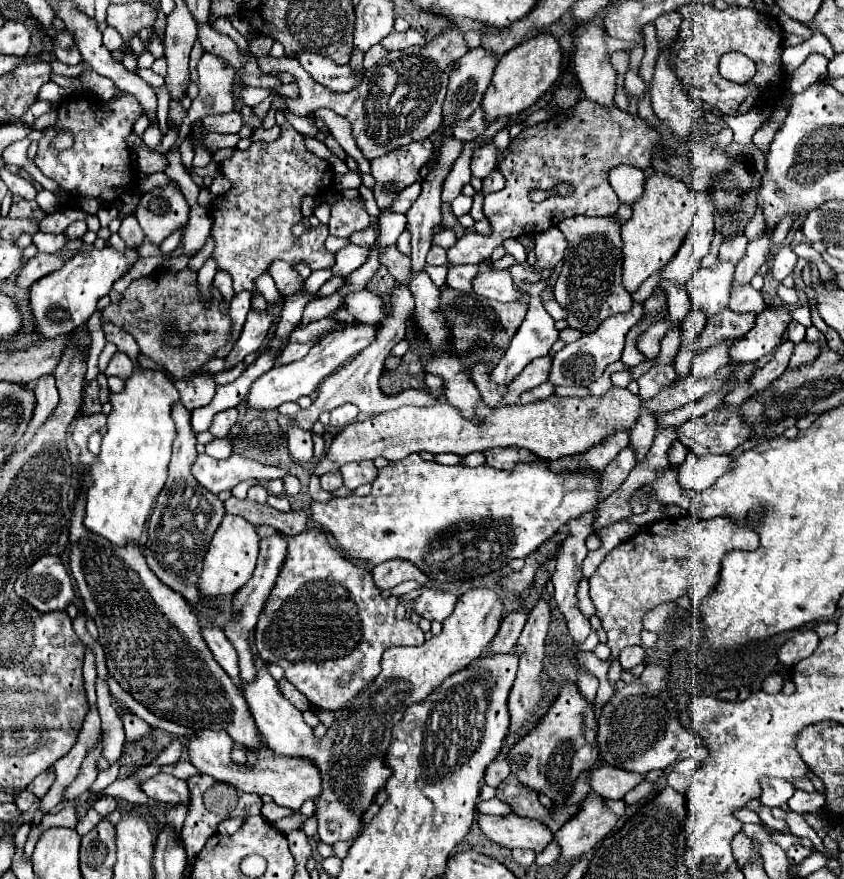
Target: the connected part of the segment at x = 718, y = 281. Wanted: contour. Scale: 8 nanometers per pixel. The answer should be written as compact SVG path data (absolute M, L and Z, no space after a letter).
M717 261L709 269L699 267L699 271L689 279L687 291L691 303L701 307L707 315L713 315L727 307L729 303L729 289L733 283L735 263L731 261Z

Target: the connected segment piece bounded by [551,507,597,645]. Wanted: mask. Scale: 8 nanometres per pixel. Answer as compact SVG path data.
M597 507L591 509L591 511L587 511L587 513L583 513L583 515L577 517L577 519L571 519L571 521L567 523L569 535L565 537L563 545L561 545L559 551L557 551L557 569L555 569L553 577L551 577L551 579L553 579L553 585L555 585L553 597L555 597L555 601L557 601L559 611L561 611L561 613L565 615L565 619L567 619L567 627L569 627L569 633L571 633L575 645L581 645L581 643L587 639L589 631L591 631L589 619L581 613L581 609L579 609L579 605L577 605L577 585L579 585L579 581L581 581L581 563L583 563L583 559L587 557L585 539L593 533L593 523L595 523L595 519L597 519Z

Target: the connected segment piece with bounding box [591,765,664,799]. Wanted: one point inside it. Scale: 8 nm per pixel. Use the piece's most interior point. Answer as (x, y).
(611, 782)

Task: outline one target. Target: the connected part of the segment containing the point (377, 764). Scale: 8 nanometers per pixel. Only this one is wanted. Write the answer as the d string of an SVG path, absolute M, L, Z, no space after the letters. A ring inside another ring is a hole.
M487 587L471 589L469 593L461 595L451 617L447 617L443 621L443 631L439 635L431 637L421 647L389 647L383 653L381 673L377 675L377 679L371 685L367 685L367 689L353 699L353 703L347 705L347 711L343 709L339 713L339 719L331 725L331 729L327 731L327 735L323 739L313 737L313 729L303 721L301 711L291 701L287 701L283 697L283 693L279 691L277 681L267 671L267 663L257 653L253 655L253 665L257 669L257 675L251 683L241 681L239 687L243 691L243 697L249 703L251 715L257 723L257 729L269 749L275 755L311 757L317 763L317 767L321 769L325 787L323 787L321 797L317 799L317 821L319 821L319 839L323 843L333 845L337 841L351 841L361 833L361 813L373 803L375 793L385 785L385 779L391 775L391 771L383 765L383 755L391 743L391 727L403 717L405 707L425 699L445 677L467 667L473 659L477 659L477 655L481 655L485 651L485 647L491 643L491 639L495 637L495 633L499 629L501 615L503 615L503 601L495 589L487 589Z

